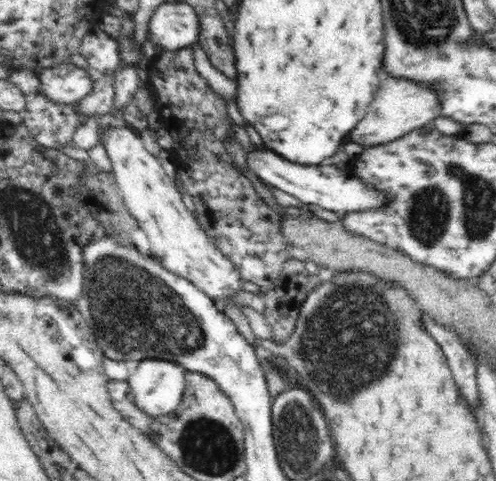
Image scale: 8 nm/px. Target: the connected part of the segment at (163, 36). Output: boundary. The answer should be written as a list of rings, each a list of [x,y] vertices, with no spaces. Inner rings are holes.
[[[185,1],[164,2],[156,8],[148,25],[148,39],[163,51],[175,51],[196,45],[200,21]]]

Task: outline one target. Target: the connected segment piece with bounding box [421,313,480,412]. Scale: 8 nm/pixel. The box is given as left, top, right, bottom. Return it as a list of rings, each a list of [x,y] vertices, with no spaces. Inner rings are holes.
[[[422,313],[421,320],[426,332],[436,339],[443,349],[459,392],[467,401],[468,407],[476,412],[480,405],[480,395],[478,395],[476,361],[470,350],[452,330],[436,324],[430,315]]]

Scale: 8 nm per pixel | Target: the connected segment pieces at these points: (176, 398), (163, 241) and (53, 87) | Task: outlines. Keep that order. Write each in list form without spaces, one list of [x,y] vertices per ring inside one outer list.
[[[150,358],[150,360],[142,360],[142,362],[133,364],[132,368],[128,382],[137,408],[142,409],[152,418],[171,413],[178,408],[186,389],[187,373],[180,364]]]
[[[130,126],[108,128],[101,132],[101,142],[110,157],[113,175],[117,182],[117,188],[123,197],[124,208],[139,222],[139,228],[144,230],[149,238],[152,253],[158,257],[158,261],[172,273],[188,279],[198,289],[204,291],[214,302],[234,303],[230,297],[242,288],[242,278],[235,264],[226,258],[221,250],[210,240],[200,225],[197,216],[192,215],[182,201],[181,193],[175,185],[175,179],[168,176],[160,162],[144,147],[140,139],[140,133]]]
[[[72,62],[62,63],[43,70],[40,77],[40,92],[56,103],[76,103],[94,88],[97,74],[90,69],[82,69]]]

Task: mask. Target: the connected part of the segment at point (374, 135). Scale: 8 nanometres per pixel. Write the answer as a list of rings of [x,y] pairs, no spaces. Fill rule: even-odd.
[[[383,76],[369,106],[369,111],[354,128],[349,130],[348,137],[350,141],[365,147],[386,144],[406,136],[410,131],[433,123],[440,116],[442,116],[441,104],[431,84]]]

